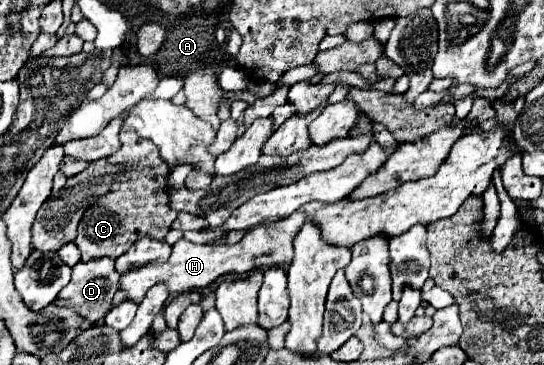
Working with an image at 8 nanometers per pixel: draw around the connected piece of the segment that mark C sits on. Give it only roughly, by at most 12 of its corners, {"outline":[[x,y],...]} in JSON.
{"outline":[[122,131],[108,163],[122,179],[86,209],[82,261],[118,259],[140,237],[164,239],[178,215],[148,139]]}

